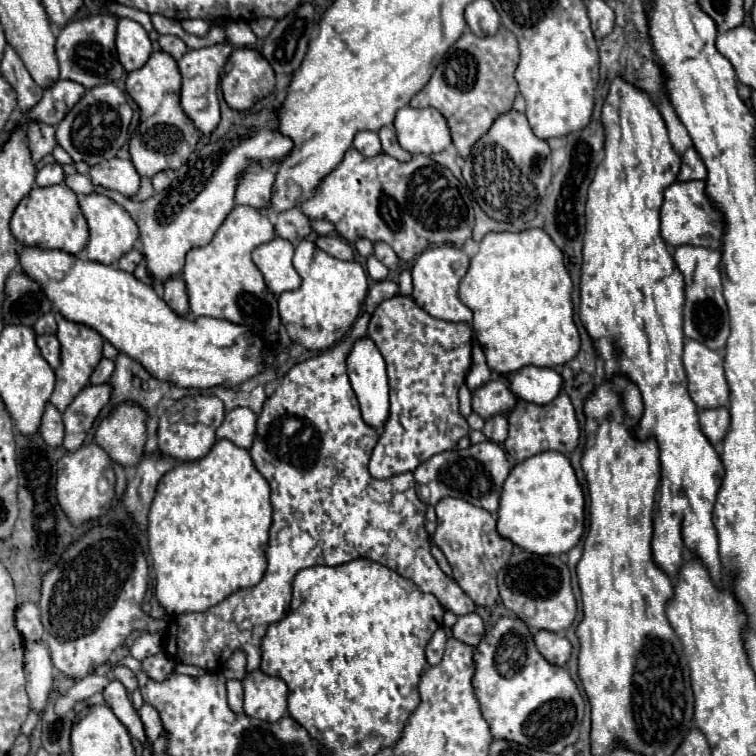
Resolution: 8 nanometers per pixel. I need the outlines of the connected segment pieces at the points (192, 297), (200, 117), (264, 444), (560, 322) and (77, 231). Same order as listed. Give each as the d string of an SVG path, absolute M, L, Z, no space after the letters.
M235 207L209 245L191 249L183 267L183 281L187 285L190 313L197 319L209 315L225 319L235 325L249 327L263 341L263 365L273 367L277 361L275 343L279 341L279 313L277 297L265 287L263 275L251 261L251 251L267 243L275 235L269 219L253 207Z
M229 41L215 43L203 49L191 49L187 55L179 61L179 69L183 75L183 87L181 87L181 107L185 115L195 123L195 127L203 135L211 135L219 125L219 101L217 101L217 83L219 83L219 71L223 69L227 57L231 55L233 45Z
M363 313L351 333L329 349L329 353L321 353L303 363L297 363L279 383L275 393L267 397L263 411L257 419L257 433L249 455L253 459L255 469L265 477L271 487L271 505L273 505L273 525L269 529L269 545L267 545L267 571L263 579L249 589L239 589L219 605L203 611L203 613L183 613L171 619L163 635L165 653L185 665L195 665L205 671L221 671L227 659L235 651L243 651L247 655L247 673L259 669L261 665L261 639L267 633L271 623L281 621L291 603L291 583L299 569L307 569L313 565L343 565L353 559L371 559L381 563L387 569L397 571L401 577L413 581L423 593L431 593L439 599L439 603L453 611L457 617L473 613L475 605L457 585L457 581L445 575L435 557L431 555L429 533L425 531L425 503L417 499L413 473L401 473L401 477L391 477L389 481L373 479L367 471L367 463L371 451L379 439L375 427L367 425L361 417L361 409L357 397L351 389L345 357L351 349L351 343L357 337L367 335L369 313Z
M525 229L519 233L501 231L487 233L481 239L477 255L471 257L467 275L461 279L459 299L473 311L473 331L487 357L487 365L493 373L505 375L525 365L557 367L573 359L579 351L579 333L573 323L571 303L573 283L563 263L563 253L543 229Z
M49 185L49 187L33 187L29 195L21 199L13 217L11 217L11 233L21 245L35 245L41 249L59 249L71 255L77 255L89 239L87 221L77 205L77 195L65 185Z

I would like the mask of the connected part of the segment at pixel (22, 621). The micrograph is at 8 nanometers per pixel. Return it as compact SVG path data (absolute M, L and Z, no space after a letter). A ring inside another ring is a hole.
M23 603L17 607L17 629L27 641L33 643L43 641L43 625L41 625L41 615L37 605Z

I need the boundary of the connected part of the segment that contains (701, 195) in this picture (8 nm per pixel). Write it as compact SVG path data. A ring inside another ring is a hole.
M677 181L665 191L665 201L661 207L661 235L673 245L701 245L709 249L721 247L723 237L723 217L715 211L705 195L705 181Z

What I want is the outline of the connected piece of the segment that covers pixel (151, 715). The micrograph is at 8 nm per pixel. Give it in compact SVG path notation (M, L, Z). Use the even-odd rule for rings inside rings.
M143 703L143 707L139 709L139 715L141 715L141 721L143 721L145 731L147 731L147 741L151 745L159 737L159 733L163 731L161 717L159 717L157 709L153 705L147 705L147 703Z

